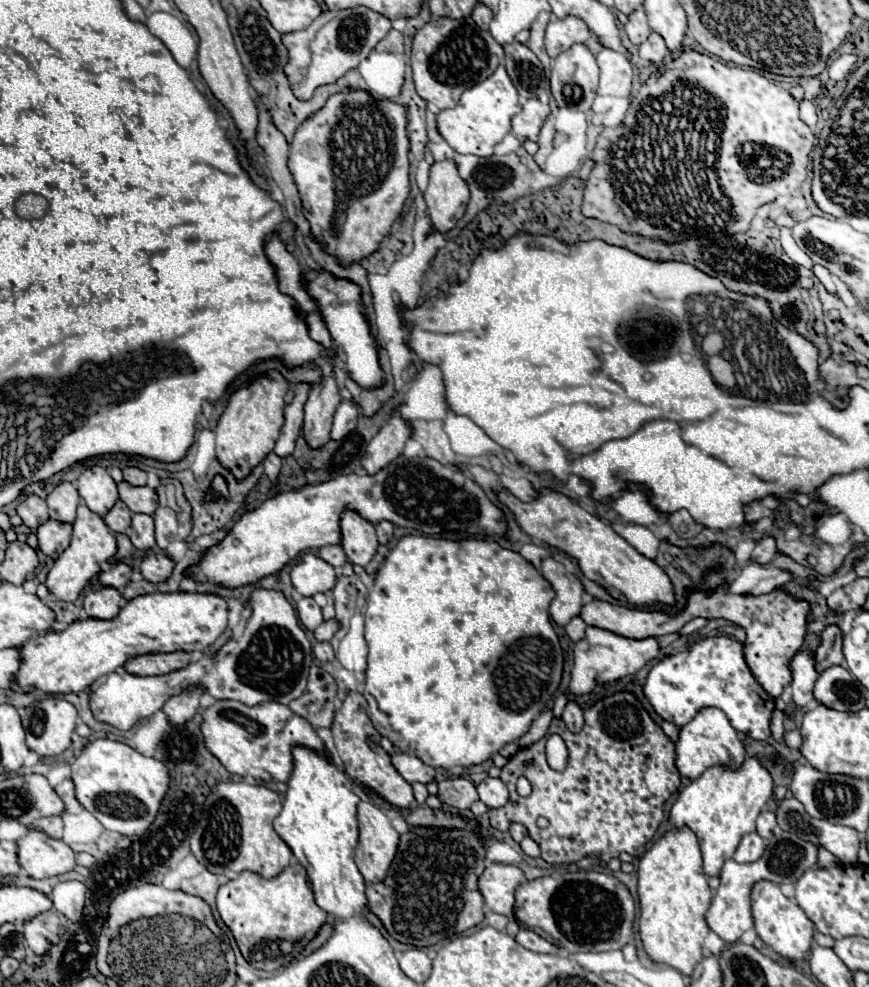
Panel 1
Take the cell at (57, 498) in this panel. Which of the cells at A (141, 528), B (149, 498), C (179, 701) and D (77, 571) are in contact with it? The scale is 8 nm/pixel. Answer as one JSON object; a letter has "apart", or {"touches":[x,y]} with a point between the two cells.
{"A":"apart","B":"apart","C":"apart","D":{"touches":[76,511]}}

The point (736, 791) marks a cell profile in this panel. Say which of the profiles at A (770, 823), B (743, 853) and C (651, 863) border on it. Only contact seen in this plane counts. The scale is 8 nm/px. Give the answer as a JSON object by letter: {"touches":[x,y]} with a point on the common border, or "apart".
{"A":{"touches":[756,819]},"B":{"touches":[740,840]},"C":{"touches":[697,842]}}

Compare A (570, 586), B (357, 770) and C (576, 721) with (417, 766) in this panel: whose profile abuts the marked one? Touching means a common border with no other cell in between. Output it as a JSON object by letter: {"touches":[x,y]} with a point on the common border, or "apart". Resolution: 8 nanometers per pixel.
{"A":"apart","B":{"touches":[399,772]},"C":"apart"}

